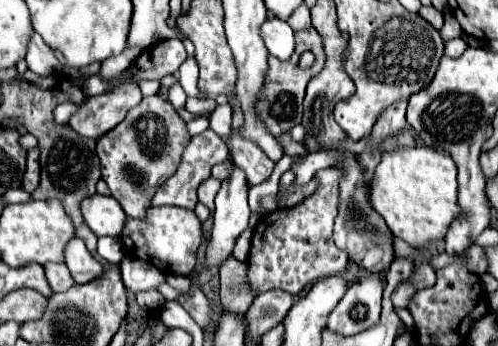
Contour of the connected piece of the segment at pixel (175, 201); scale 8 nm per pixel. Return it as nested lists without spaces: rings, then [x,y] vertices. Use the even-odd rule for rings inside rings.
[[[211,129],[203,131],[197,137],[191,137],[185,153],[183,153],[183,163],[179,167],[179,171],[165,181],[163,187],[159,187],[159,191],[153,197],[153,205],[179,205],[185,209],[195,209],[197,205],[197,187],[211,175],[211,167],[223,159],[227,159],[229,149],[225,145],[225,141],[213,133]]]

